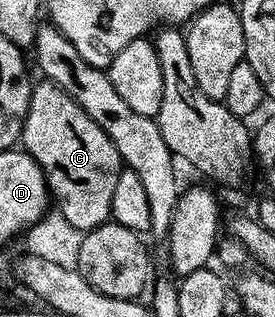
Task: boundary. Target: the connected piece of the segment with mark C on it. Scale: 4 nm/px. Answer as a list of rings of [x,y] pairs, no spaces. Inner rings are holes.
[[[42,80],[31,89],[26,119],[22,125],[21,149],[36,160],[46,174],[46,189],[53,205],[72,227],[95,230],[110,218],[112,192],[124,169],[116,144],[108,140],[104,128],[56,84]]]

